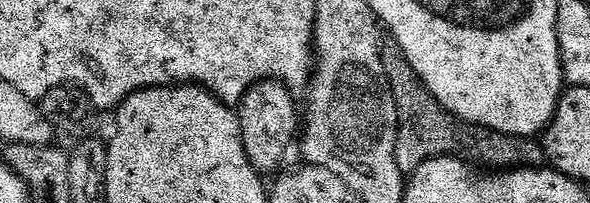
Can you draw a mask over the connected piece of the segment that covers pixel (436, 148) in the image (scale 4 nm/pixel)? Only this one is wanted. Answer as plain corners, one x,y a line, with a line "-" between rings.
385,34
380,41
380,56
382,57
382,65
384,72
388,78
388,84
392,90
394,97
394,105
398,113
398,125
396,126
396,164
398,169
405,177
410,177
417,169
426,161
431,159
442,159
453,154
455,147
460,147
459,154
465,160
473,161
477,159
480,163
485,163
488,169
536,169
545,162
546,156
543,146
535,138
532,137
513,137
504,135
501,131
491,131
489,127
477,127
468,125
460,131
461,124
455,115
433,97
426,89
426,85
418,77
418,73
414,73
414,69
410,65
410,61
406,61
406,57
402,53
402,49
398,45
398,41
393,35

